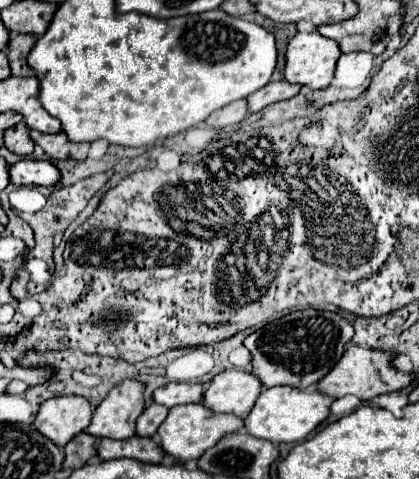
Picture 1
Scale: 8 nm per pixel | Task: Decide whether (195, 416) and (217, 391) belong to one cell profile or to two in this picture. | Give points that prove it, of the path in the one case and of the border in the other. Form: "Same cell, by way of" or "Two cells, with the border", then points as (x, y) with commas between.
Two cells, with the border (200, 403), (200, 406), (206, 407), (206, 410), (213, 411), (213, 413), (236, 415), (238, 418), (244, 420)

